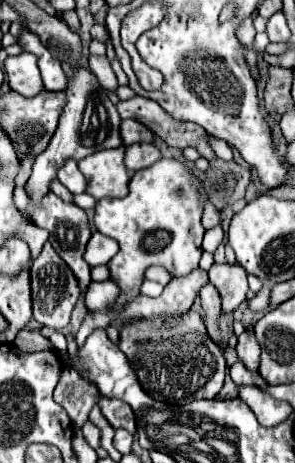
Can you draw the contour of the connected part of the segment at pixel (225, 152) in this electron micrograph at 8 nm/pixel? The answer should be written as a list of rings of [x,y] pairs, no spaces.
[[[209,137],[209,139],[211,139],[211,147],[215,147],[215,153],[219,159],[223,159],[223,161],[233,159],[233,149],[227,143],[223,143],[221,139],[215,139],[215,137]]]

